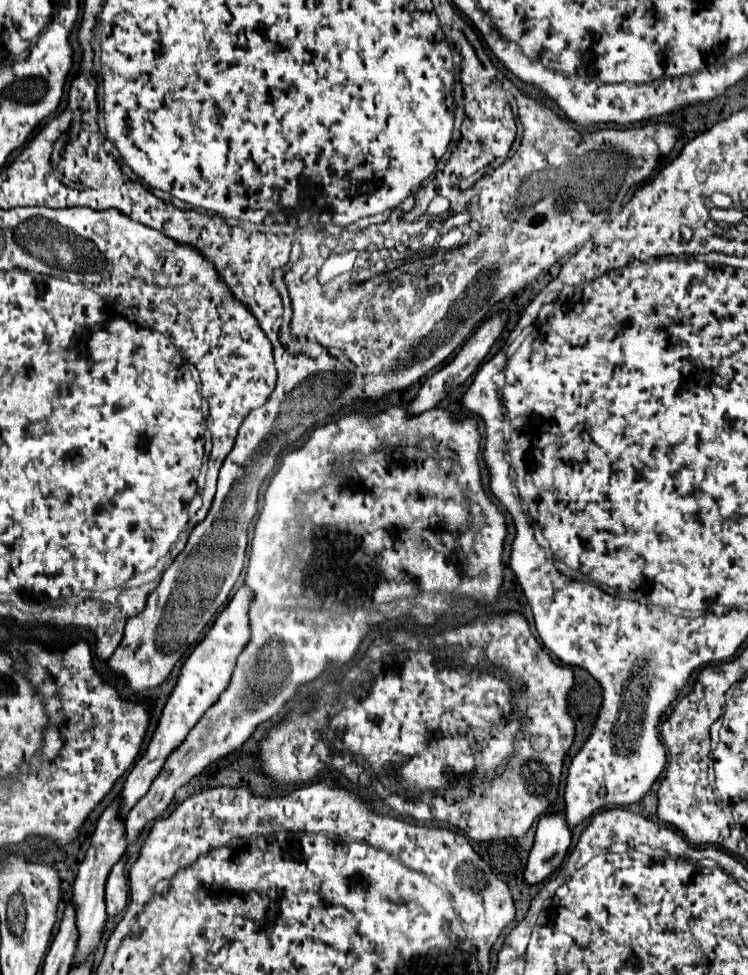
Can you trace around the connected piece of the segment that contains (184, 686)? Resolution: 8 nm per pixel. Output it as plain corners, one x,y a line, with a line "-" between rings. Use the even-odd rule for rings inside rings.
242,586
234,594
234,598
228,602
228,606
220,612
220,616
216,618
214,626
204,636
204,640
192,650
192,654
184,662
178,684
176,684
172,696
168,698
168,704
166,704
164,714
158,722
158,728
152,736
152,742
148,744
146,754
136,762
136,766
128,774
126,784
120,792
118,816
122,816
122,820
126,820
126,814
132,810
132,806
148,792
152,780
156,778
156,774
164,766
168,754
186,738
186,734
192,730
192,726
202,718
202,714
220,698
220,694
228,686
232,670
236,666
236,656
248,644
248,606
250,606
250,600
252,600
252,592
246,586

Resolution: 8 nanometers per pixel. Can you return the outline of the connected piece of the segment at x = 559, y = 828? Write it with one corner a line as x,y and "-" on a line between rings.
564,812
542,816
538,822
532,852
528,856
524,880
528,884
538,884
546,880
562,864
570,842
572,830
568,830

